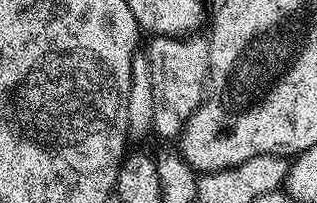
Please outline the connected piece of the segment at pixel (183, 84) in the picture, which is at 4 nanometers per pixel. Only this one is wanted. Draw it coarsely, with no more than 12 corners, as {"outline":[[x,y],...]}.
{"outline":[[160,34],[145,46],[153,130],[176,139],[200,109],[206,37]]}

